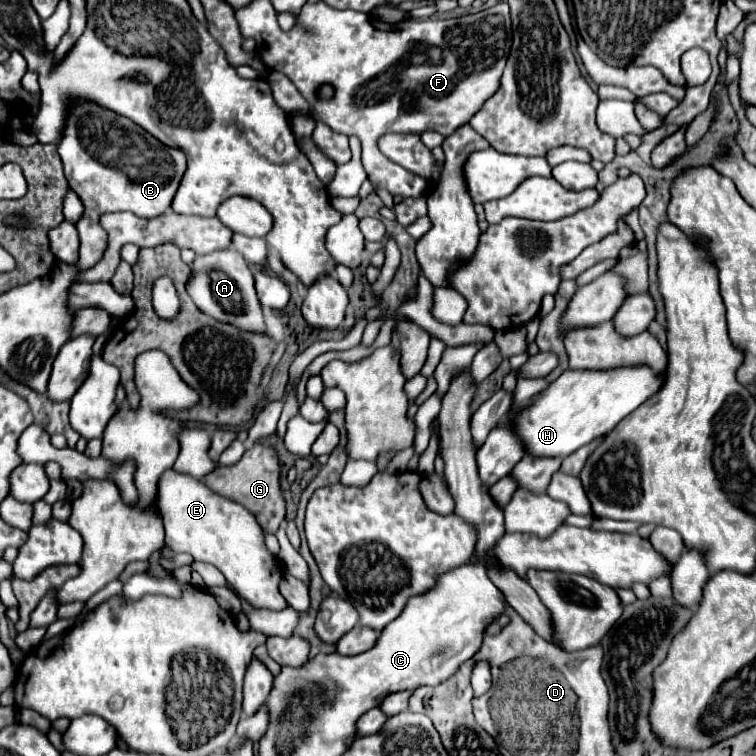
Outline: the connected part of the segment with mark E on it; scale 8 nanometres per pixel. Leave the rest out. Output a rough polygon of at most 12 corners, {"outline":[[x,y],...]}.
{"outline":[[160,477],[174,553],[218,567],[254,609],[288,607],[248,509],[198,479]]}

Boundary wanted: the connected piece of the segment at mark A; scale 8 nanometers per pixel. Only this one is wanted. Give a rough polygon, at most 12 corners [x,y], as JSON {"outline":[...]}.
{"outline":[[238,251],[196,257],[186,291],[202,313],[266,333]]}

